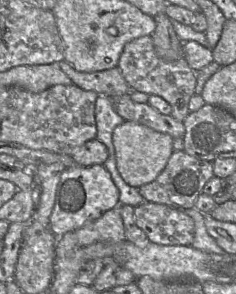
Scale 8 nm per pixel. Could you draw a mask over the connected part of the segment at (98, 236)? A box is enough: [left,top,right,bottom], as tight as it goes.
[75,206,126,247]

